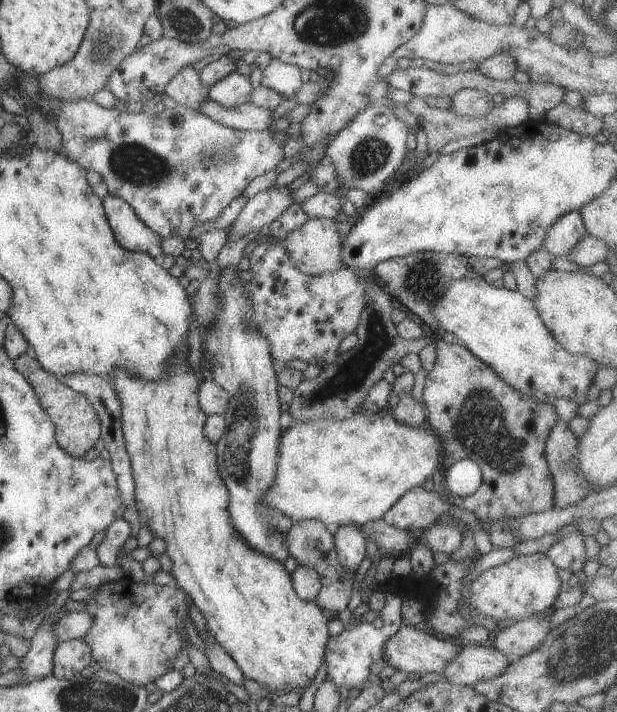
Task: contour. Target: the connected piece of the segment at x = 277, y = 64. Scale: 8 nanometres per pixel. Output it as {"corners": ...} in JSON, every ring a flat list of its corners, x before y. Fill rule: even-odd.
{"corners":[[273,58,272,62,262,70,261,85,292,99,303,85,300,69,298,66]]}

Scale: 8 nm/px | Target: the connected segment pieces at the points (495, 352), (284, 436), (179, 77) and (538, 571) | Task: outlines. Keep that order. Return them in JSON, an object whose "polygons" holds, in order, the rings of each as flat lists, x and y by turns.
{"polygons":[[[483,277,452,280,452,282,448,284,448,288,444,290,444,294,442,294,442,296,436,300,436,304,432,306,432,316,434,316,434,320,438,322,438,326,446,330,446,332,450,332,450,334,456,334,460,344,464,345,476,358,478,358,478,360,482,360,484,364,491,366,492,370,494,370,494,372,496,372,496,374,498,374,506,384,510,384,510,386,514,386,514,388,518,390,518,394,532,396,532,398,543,403,553,402,558,399,571,399,579,405,588,402,588,390,590,386,594,384,594,376,596,376,596,372,598,372,598,368,601,368,601,365,596,362,596,360,592,360,588,354,572,354,570,352,566,352,566,349,554,338,554,335,551,334,550,330,544,326,544,322,540,320,540,314,538,314,538,310,536,310,534,302,527,297,524,297,519,291,508,290,504,287,495,288,492,284,488,284]],[[391,411,364,416,357,414,334,420,322,418,312,422,294,422,280,434,278,466,274,486,264,494,262,502,298,522,316,519,327,527,334,528,346,522,366,524,380,519,392,505,411,488,422,487,435,470,442,470,442,442,431,428,424,425,412,428,394,420]],[[184,66,164,88,167,94,178,104,199,111,200,106,209,99,209,87,200,82,198,72,190,66]],[[544,553,516,555,507,560,506,564,481,573,470,584,470,597,466,602,474,615,488,616,497,622,517,621,537,615,553,606,564,586,557,570]]]}

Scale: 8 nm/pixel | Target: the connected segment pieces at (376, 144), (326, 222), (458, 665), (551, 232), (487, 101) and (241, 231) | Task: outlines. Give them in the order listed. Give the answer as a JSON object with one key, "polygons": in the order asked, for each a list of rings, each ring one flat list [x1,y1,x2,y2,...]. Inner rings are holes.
{"polygons":[[[370,104,340,131,326,148,326,156,334,164,337,180,348,189,356,188,366,194,380,194,386,180,398,170,407,156,406,138,409,128,382,104]],[[311,218,300,228,292,230,286,238,286,252,292,264,308,276,322,276,344,267,342,262,342,236,335,219]],[[463,643,462,650,442,670,443,678,458,686,473,687,480,680,500,676,511,658,504,656,490,643]],[[580,211,562,214,546,232,542,246,553,257,566,256,588,234]],[[463,88,450,96,451,106,448,111,458,116,484,116,494,105,494,99,484,90]],[[274,184,248,199,240,214,229,226,230,230,227,230,228,240,240,239,252,230,265,231,270,222,294,204,292,194,294,192,289,186]]]}

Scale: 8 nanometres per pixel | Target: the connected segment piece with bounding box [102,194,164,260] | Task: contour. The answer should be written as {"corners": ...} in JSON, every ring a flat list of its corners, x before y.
{"corners":[[110,194,102,198,108,224,116,240,128,250,150,254,156,260,162,260,162,239,152,228,148,228,128,202]]}

